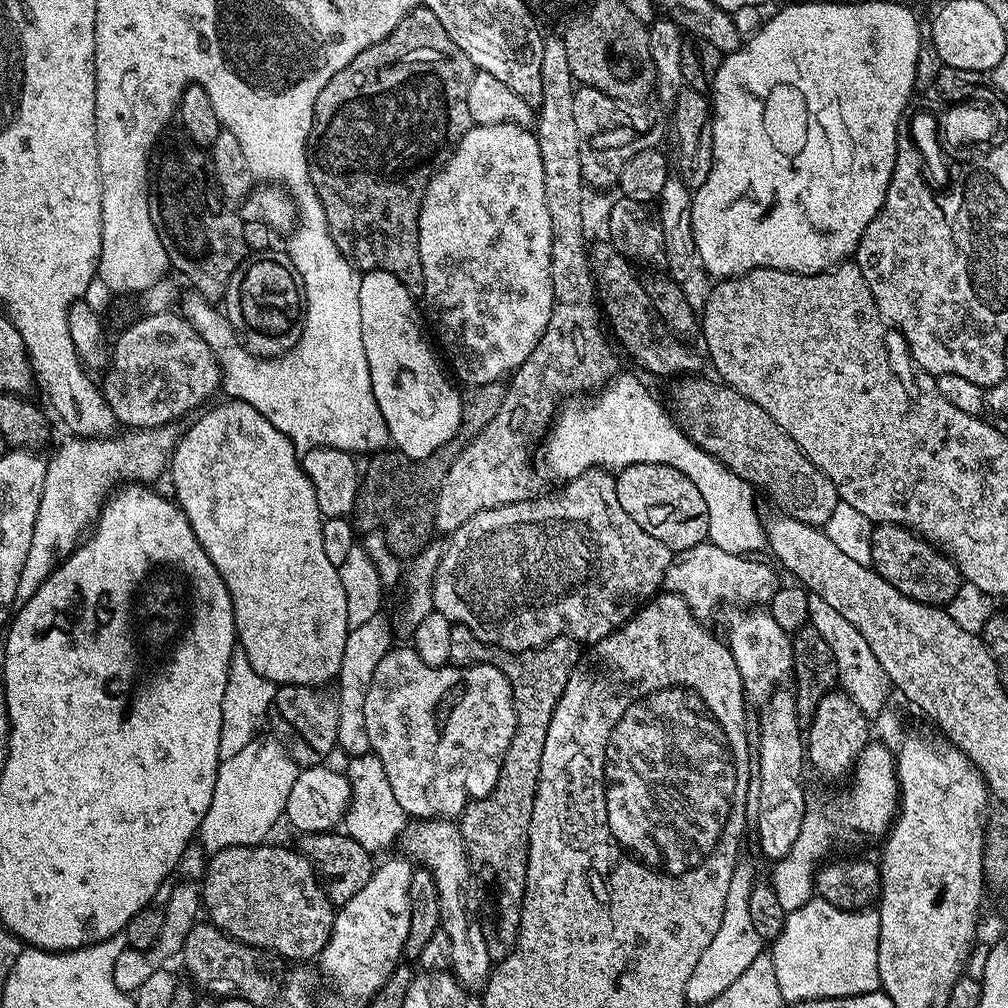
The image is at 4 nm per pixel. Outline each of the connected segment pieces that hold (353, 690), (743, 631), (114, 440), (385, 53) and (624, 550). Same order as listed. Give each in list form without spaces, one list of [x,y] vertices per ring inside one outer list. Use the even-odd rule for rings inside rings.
[[[380,613],[370,618],[364,625],[349,629],[345,649],[342,650],[341,665],[336,679],[336,687],[338,686],[336,701],[339,710],[336,742],[339,751],[346,752],[346,756],[350,758],[371,751],[365,724],[366,693],[370,688],[375,667],[392,647],[393,640],[385,618],[386,616]]]
[[[763,607],[741,612],[744,613],[728,628],[726,643],[742,678],[745,701],[761,706],[787,681],[784,679],[792,676],[792,636]]]
[[[173,422],[163,428],[128,430],[123,434],[125,436],[114,434],[109,438],[72,438],[69,444],[62,445],[53,456],[47,457],[42,502],[38,502],[34,538],[30,538],[30,550],[18,578],[17,601],[30,599],[49,574],[63,564],[64,559],[81,543],[86,529],[110,494],[121,486],[155,485],[155,480],[169,471],[182,428],[179,423]]]
[[[417,6],[406,18],[402,18],[402,22],[398,22],[396,29],[385,40],[371,44],[366,51],[354,57],[350,67],[338,70],[338,74],[334,74],[334,78],[330,78],[330,82],[326,82],[326,86],[322,86],[322,94],[318,94],[318,102],[314,106],[312,129],[308,135],[308,180],[314,186],[324,207],[330,238],[334,240],[341,254],[347,260],[352,261],[357,269],[364,272],[394,274],[394,278],[398,278],[413,294],[420,294],[424,291],[420,247],[418,246],[418,218],[420,217],[422,198],[433,176],[452,157],[452,147],[468,133],[469,128],[473,127],[470,106],[466,102],[466,94],[470,94],[473,71],[470,58],[466,58],[466,54],[462,54],[462,50],[458,50],[458,46],[454,46],[450,34],[446,34],[446,30],[442,30],[442,22],[438,22],[438,18],[434,18],[430,9]]]
[[[593,470],[582,474],[578,478],[567,481],[563,485],[564,488],[560,492],[560,496],[540,496],[537,500],[524,500],[524,498],[518,498],[512,504],[497,504],[486,510],[482,510],[478,514],[471,516],[466,522],[462,522],[462,526],[458,526],[456,532],[451,533],[447,537],[448,545],[443,545],[443,554],[441,561],[438,562],[436,567],[435,576],[432,579],[432,605],[431,607],[435,611],[441,612],[447,620],[451,620],[453,624],[461,624],[469,628],[474,635],[476,635],[482,642],[487,644],[496,644],[499,648],[505,648],[507,652],[530,652],[533,650],[543,649],[551,640],[556,640],[560,635],[565,632],[568,636],[573,636],[576,640],[585,640],[585,645],[591,646],[598,643],[602,638],[606,638],[610,633],[615,632],[616,629],[623,626],[623,624],[632,617],[632,613],[636,611],[637,608],[641,607],[649,598],[657,595],[661,591],[662,583],[664,581],[664,575],[668,569],[669,564],[672,563],[672,557],[674,555],[672,549],[668,548],[662,542],[658,542],[658,538],[654,538],[649,534],[645,528],[638,526],[638,522],[634,522],[634,518],[630,518],[630,514],[626,514],[626,510],[622,510],[622,504],[618,502],[618,490],[616,489],[615,479],[607,471],[604,470]]]

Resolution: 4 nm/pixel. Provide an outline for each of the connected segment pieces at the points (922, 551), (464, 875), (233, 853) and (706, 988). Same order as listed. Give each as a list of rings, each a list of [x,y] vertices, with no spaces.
[[[888,526],[881,532],[875,537],[872,545],[871,567],[876,569],[877,574],[886,582],[890,582],[894,590],[923,604],[946,606],[950,603],[962,583],[956,563],[915,531]]]
[[[451,819],[416,820],[409,823],[399,835],[399,846],[404,847],[403,855],[419,867],[430,870],[434,886],[438,886],[440,899],[440,927],[450,940],[450,971],[461,985],[468,990],[480,990],[488,983],[494,961],[486,950],[484,936],[479,923],[474,922],[474,912],[468,909],[468,880],[473,879],[472,868],[468,865],[468,851],[459,827]]]
[[[265,842],[227,848],[211,853],[207,859],[208,869],[204,872],[202,883],[202,908],[215,928],[221,928],[240,944],[277,952],[288,960],[296,960],[292,962],[312,962],[319,957],[332,933],[334,905],[307,856],[296,850],[291,852],[288,848],[275,848],[272,842]]]
[[[748,848],[743,849],[735,862],[734,873],[731,874],[729,893],[726,894],[725,909],[722,912],[722,923],[718,926],[713,941],[702,950],[702,955],[698,958],[693,973],[690,974],[685,999],[691,1005],[692,1003],[707,1005],[719,999],[726,989],[741,977],[742,971],[754,962],[754,958],[763,953],[764,941],[758,930],[751,925],[749,908],[750,890],[757,883],[757,872],[758,864],[755,856],[748,851]]]

